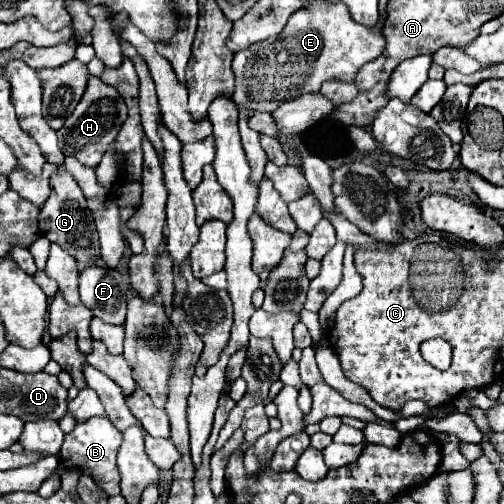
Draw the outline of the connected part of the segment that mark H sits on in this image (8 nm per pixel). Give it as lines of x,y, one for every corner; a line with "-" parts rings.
88,77
88,87
76,105
74,113
66,119
64,127
58,131
58,147
64,155
76,157
86,167
96,167
100,159
104,157
104,151
108,151
110,143
116,139
122,123
126,121
126,105
120,97
120,93
102,83
98,77

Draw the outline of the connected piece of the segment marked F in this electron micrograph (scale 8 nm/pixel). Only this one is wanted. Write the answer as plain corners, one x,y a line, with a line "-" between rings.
86,267
80,273
80,299
94,317
104,323
122,325
126,319
128,285
116,269

